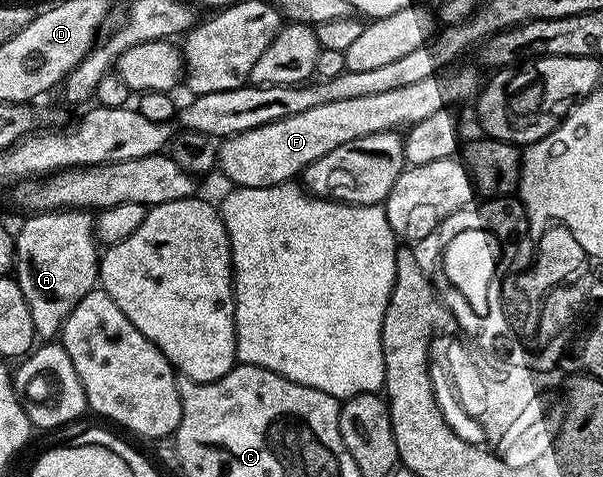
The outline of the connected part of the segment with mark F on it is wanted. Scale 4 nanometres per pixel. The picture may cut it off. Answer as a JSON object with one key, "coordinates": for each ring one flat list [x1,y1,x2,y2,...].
{"coordinates":[[438,75,404,85,404,89,376,93,373,97,328,101,328,105,316,105,316,109,307,109,305,113,292,113,292,117,248,129,239,135,229,135,221,140,216,167,231,179,234,187,271,187,289,183,297,180,312,161,320,161,324,153,332,153,332,149,339,145,348,145,348,141,372,133,408,129,413,123,424,121,424,117,440,113,446,106,446,83]]}

